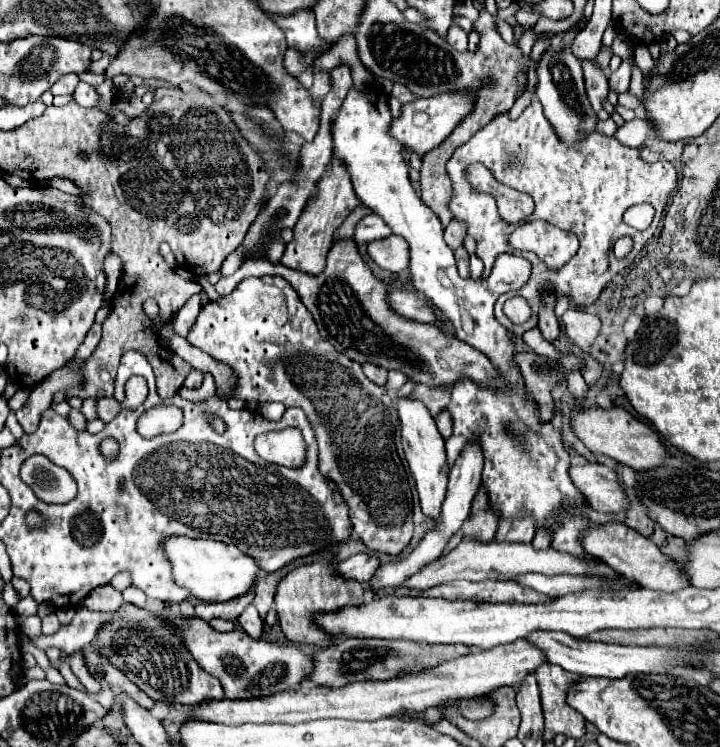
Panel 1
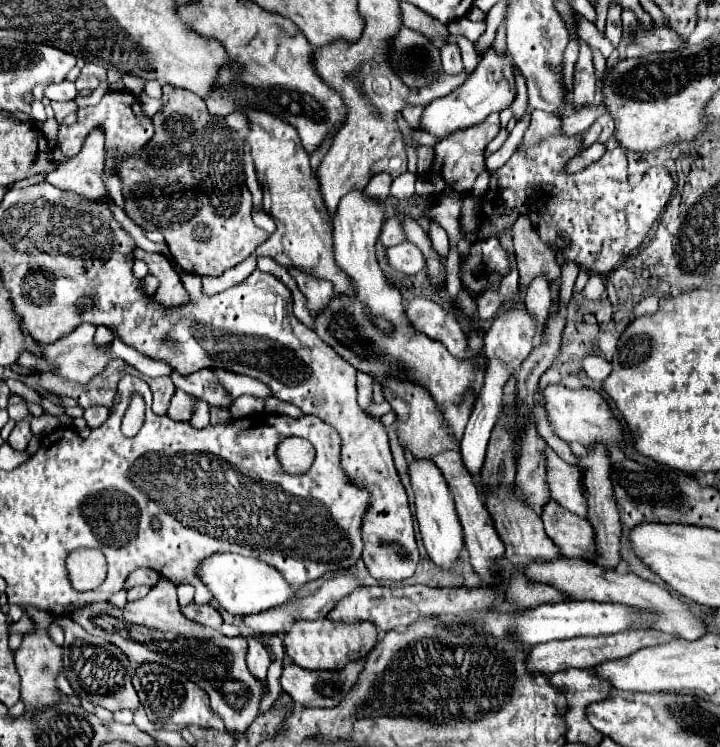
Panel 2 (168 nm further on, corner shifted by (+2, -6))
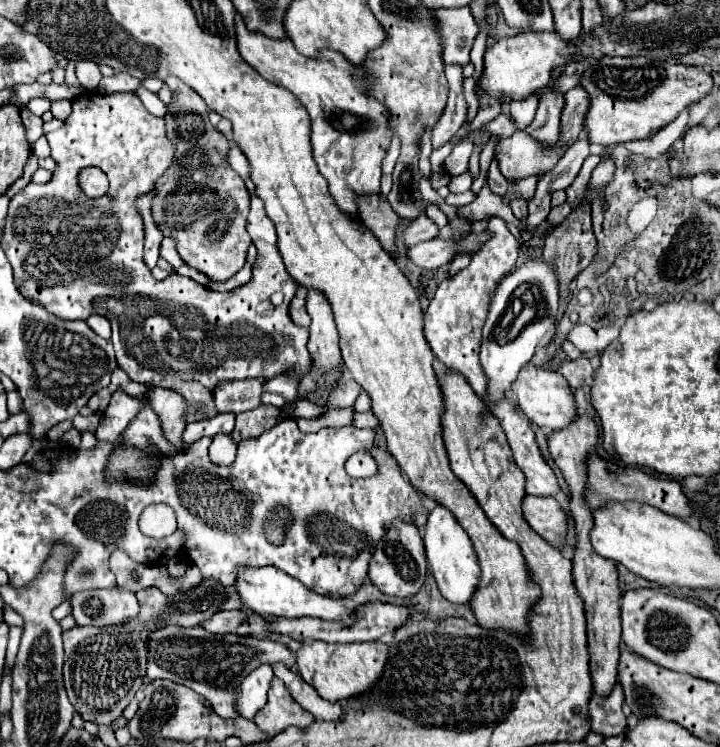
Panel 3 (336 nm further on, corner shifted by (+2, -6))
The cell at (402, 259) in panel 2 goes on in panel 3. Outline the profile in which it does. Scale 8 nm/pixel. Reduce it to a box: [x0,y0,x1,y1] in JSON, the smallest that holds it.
[407,232,489,270]

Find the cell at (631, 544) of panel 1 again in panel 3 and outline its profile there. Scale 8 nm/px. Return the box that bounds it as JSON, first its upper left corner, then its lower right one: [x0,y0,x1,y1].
[523,496,567,548]

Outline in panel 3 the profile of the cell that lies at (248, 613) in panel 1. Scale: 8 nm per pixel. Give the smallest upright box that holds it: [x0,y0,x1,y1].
[237,664,275,720]

